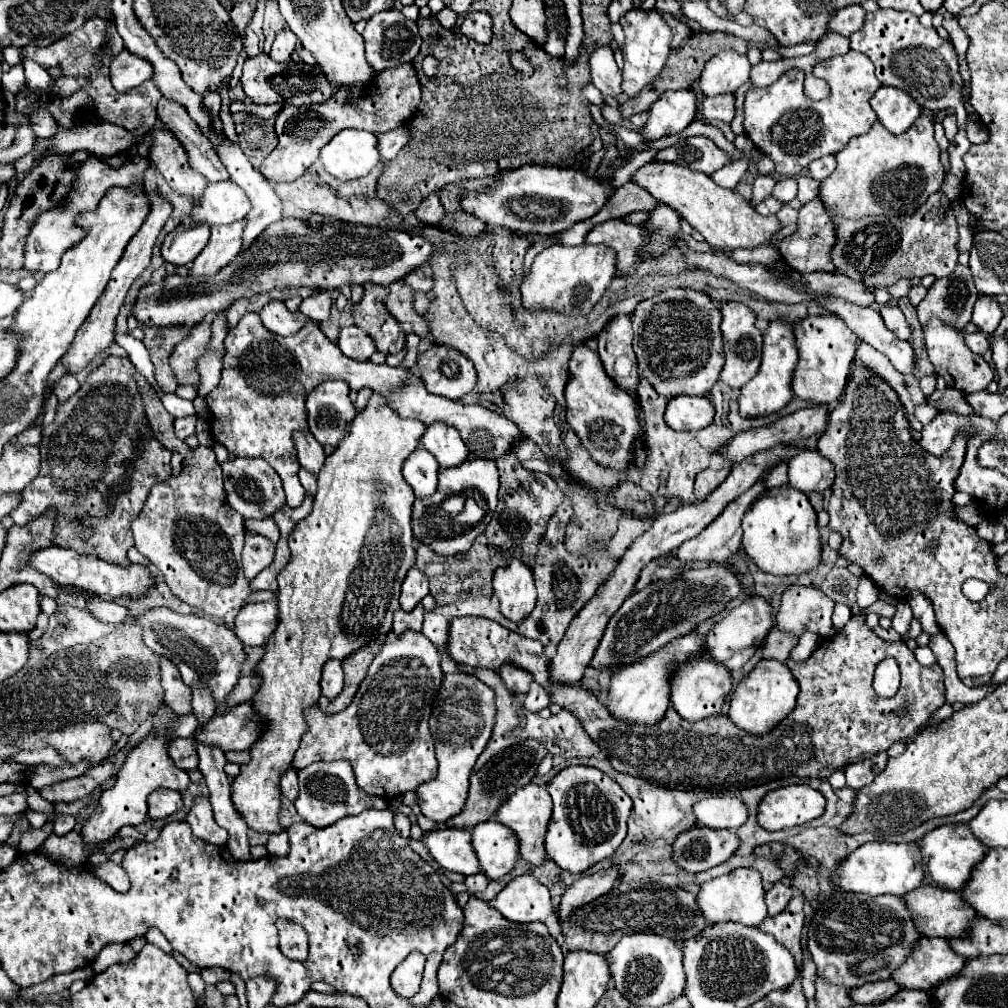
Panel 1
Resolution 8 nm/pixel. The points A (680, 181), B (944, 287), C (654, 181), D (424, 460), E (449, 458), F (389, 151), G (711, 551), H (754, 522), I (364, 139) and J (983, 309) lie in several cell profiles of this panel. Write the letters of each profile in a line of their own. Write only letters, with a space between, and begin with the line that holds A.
A C
B
D
E
F
G
H
I
J

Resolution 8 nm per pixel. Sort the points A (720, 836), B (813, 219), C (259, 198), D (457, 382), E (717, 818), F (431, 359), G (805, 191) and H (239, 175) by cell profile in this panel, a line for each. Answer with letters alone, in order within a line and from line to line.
A
B
C H
D F
E
G

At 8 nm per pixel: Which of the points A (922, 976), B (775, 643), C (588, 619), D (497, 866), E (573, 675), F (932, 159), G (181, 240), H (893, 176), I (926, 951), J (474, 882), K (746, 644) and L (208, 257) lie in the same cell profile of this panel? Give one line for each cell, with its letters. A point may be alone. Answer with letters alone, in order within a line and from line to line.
A I
B
C E
D
F H
G
J
K
L

